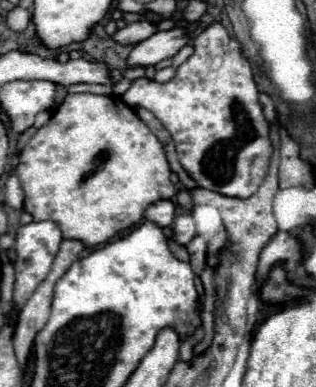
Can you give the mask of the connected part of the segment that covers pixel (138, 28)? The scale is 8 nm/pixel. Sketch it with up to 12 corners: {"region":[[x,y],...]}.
{"region":[[172,17],[160,23],[136,21],[114,35],[118,43],[136,43],[174,27]]}

